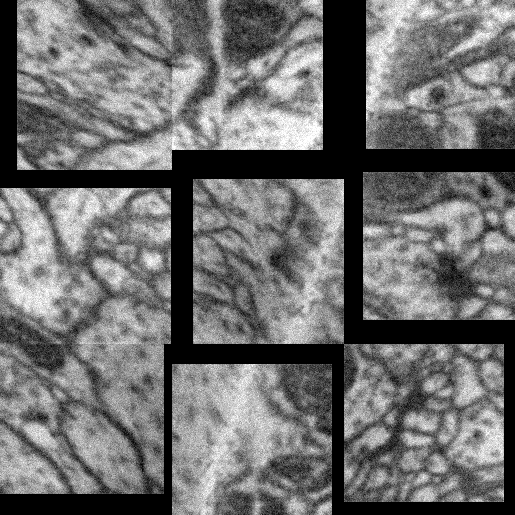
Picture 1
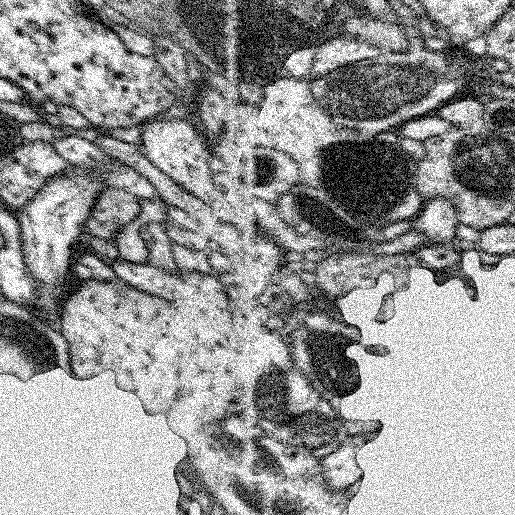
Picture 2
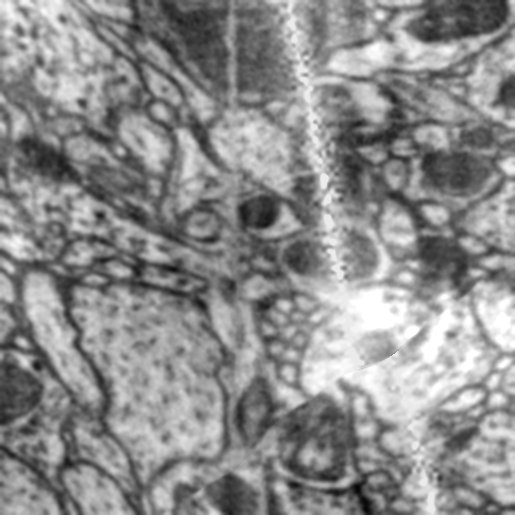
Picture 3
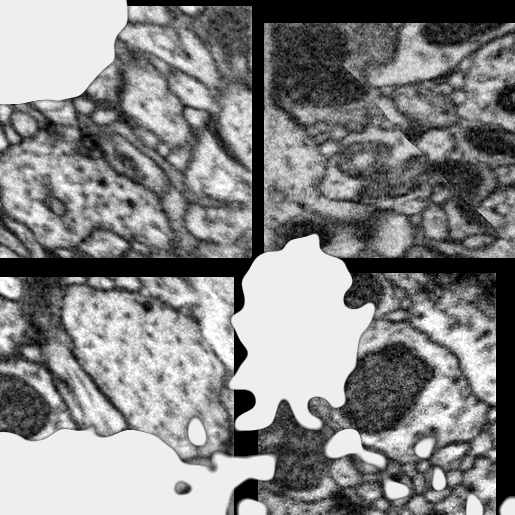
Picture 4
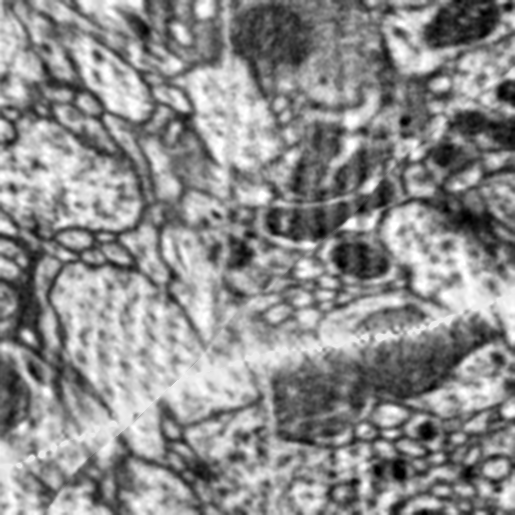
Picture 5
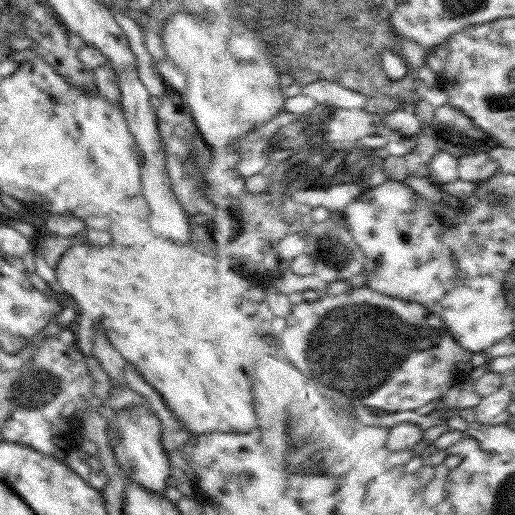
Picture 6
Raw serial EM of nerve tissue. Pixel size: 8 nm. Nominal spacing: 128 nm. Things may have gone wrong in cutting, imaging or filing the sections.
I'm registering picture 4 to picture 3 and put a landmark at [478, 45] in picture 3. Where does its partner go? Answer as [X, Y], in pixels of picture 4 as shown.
[481, 45]

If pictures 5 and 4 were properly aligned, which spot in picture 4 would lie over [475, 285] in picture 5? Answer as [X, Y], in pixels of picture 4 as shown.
[461, 321]

